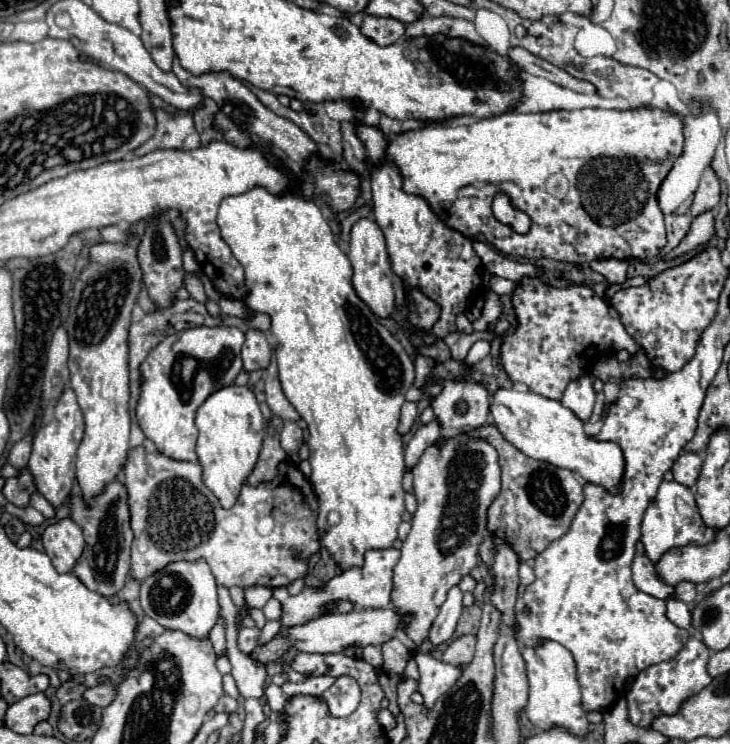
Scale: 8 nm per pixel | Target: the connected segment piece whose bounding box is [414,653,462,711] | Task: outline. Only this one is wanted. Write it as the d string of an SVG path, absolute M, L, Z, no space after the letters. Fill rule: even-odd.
M418 653L414 661L420 671L416 691L424 699L422 705L430 711L436 705L436 701L456 683L462 669L456 669L454 665L444 665L440 659L434 659L432 655L424 655L424 653Z

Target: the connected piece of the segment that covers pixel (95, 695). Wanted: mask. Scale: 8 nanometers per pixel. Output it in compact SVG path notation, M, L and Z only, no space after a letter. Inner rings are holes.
M96 685L92 689L86 689L82 699L96 707L106 707L112 701L112 693L116 693L114 685Z

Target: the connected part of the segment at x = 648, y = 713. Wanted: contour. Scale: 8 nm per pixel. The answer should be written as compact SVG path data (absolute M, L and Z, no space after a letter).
M690 639L674 659L652 665L646 671L642 671L636 677L636 681L632 685L632 691L628 693L630 721L638 727L650 727L650 721L656 715L676 713L684 699L696 695L706 685L710 685L712 677L708 675L708 669L706 669L708 659L710 659L710 649L700 639Z

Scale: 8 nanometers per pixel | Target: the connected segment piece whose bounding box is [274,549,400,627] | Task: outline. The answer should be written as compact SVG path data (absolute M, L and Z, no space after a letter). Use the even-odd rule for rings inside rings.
M370 549L364 553L364 563L360 567L344 569L340 575L334 575L320 587L304 587L298 595L290 595L286 587L274 589L274 597L282 605L280 623L284 627L304 625L312 619L318 619L326 613L336 611L336 601L350 601L362 609L384 609L390 605L390 591L392 591L392 567L400 557L398 549Z

